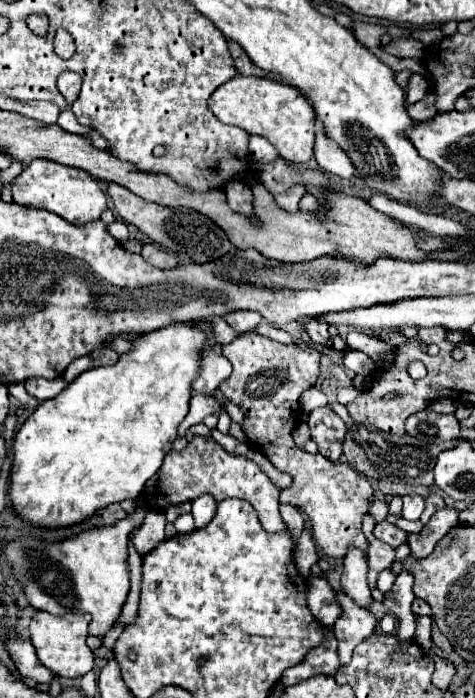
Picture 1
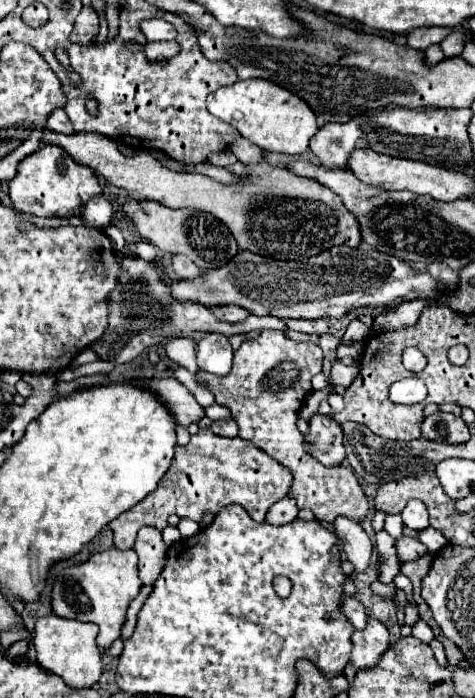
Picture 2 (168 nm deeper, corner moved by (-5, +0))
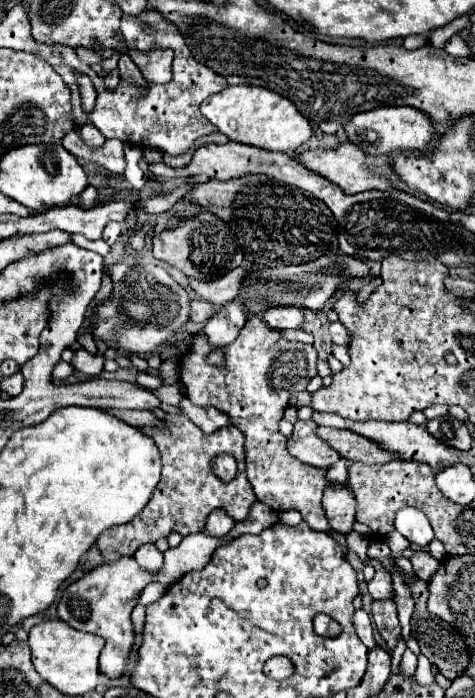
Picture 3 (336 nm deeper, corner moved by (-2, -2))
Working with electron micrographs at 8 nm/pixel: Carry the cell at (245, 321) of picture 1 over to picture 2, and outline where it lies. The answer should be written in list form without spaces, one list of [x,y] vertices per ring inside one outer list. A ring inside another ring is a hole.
[[[212,306],[210,312],[218,318],[218,320],[224,320],[224,322],[230,322],[230,324],[236,324],[236,322],[242,322],[248,318],[248,310],[240,308],[240,306]]]

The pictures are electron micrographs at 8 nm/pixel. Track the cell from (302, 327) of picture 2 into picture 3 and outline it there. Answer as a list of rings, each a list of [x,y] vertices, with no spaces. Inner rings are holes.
[[[273,308],[263,318],[275,330],[303,328],[303,322],[305,322],[305,314],[301,310],[295,310],[295,308]]]

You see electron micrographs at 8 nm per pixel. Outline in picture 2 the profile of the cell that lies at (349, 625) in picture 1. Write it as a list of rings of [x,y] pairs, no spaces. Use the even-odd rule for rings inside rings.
[[[368,618],[368,626],[364,630],[356,630],[352,636],[352,656],[350,662],[344,670],[344,676],[348,678],[348,682],[354,682],[354,674],[358,670],[368,670],[374,668],[378,664],[378,658],[382,656],[382,652],[388,650],[390,640],[388,640],[388,630],[382,622]]]

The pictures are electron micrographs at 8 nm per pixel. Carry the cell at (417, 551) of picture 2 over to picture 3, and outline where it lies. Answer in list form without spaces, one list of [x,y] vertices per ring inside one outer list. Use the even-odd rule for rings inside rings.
[[[425,550],[413,552],[411,564],[413,564],[413,572],[415,572],[419,578],[427,580],[427,582],[431,580],[433,572],[439,568],[439,560],[435,560],[435,558],[433,558],[429,552],[425,552]]]

